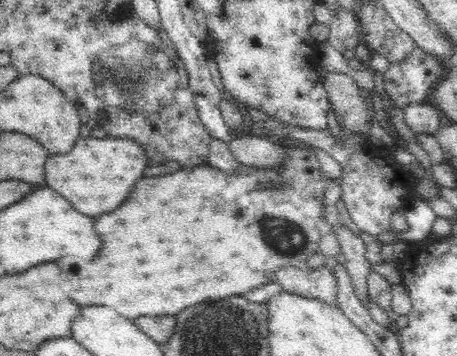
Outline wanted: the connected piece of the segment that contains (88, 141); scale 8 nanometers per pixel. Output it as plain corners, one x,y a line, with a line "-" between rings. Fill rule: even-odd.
79,137
73,148
67,154
49,155
45,161
46,186
49,189
61,194
75,210
87,216
101,216
105,212
113,212
117,206
125,202
127,196
131,196
131,188
137,185
140,178
143,178
143,171
151,166
149,154
146,149
134,139

